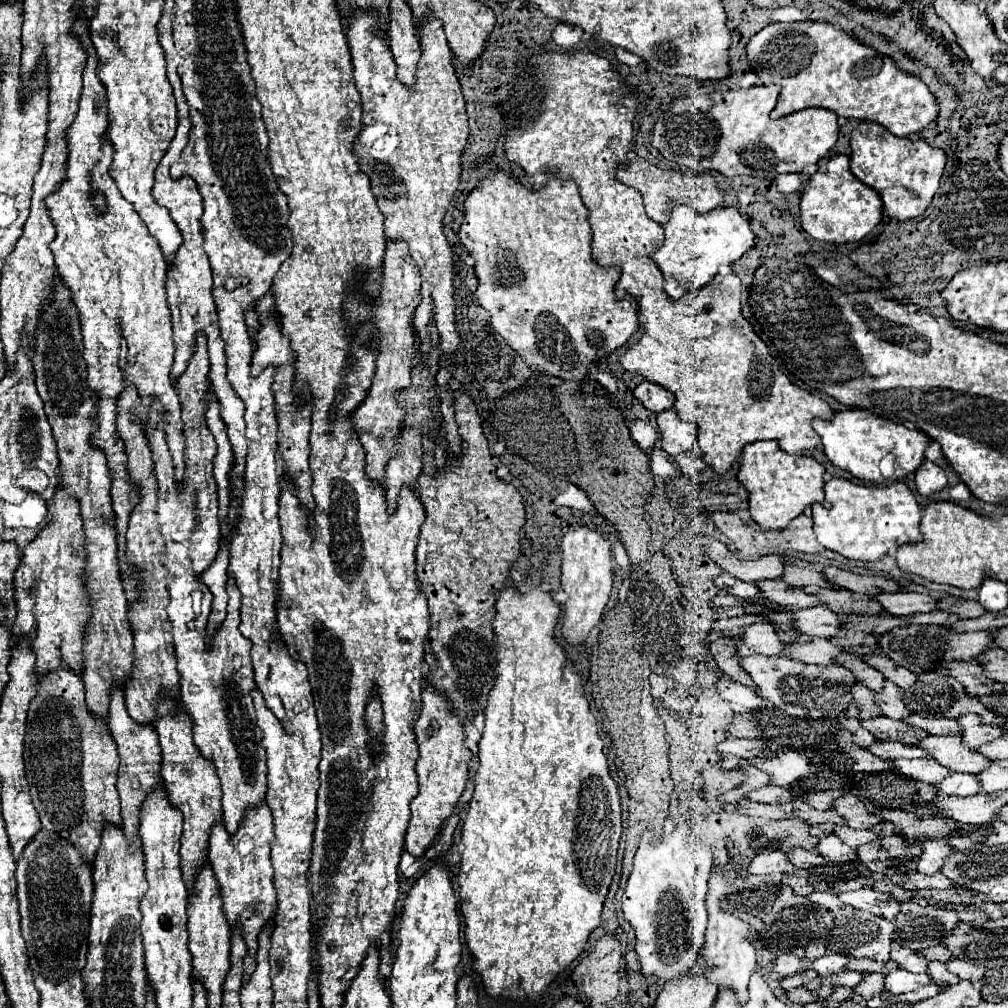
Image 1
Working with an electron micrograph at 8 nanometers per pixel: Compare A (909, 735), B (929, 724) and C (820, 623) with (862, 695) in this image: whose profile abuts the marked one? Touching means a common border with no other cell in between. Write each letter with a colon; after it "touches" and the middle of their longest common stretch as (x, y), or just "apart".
A: touches (872, 717)
B: apart
C: apart

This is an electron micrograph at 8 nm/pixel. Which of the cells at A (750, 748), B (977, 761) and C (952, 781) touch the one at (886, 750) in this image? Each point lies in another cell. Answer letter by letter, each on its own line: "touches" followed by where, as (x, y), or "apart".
A: apart
B: touches (923, 748)
C: apart

